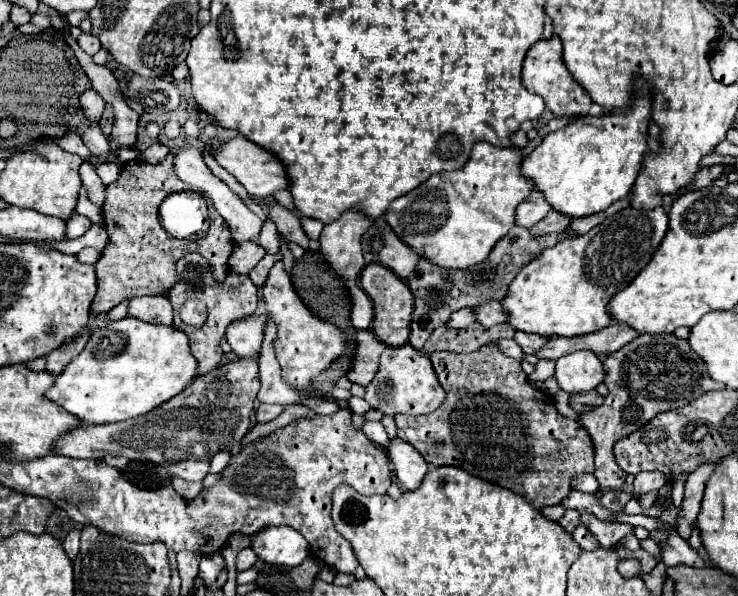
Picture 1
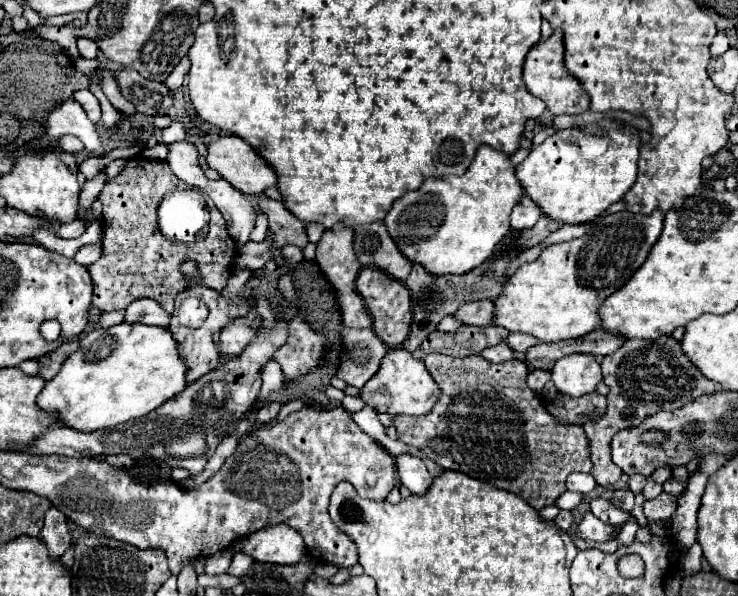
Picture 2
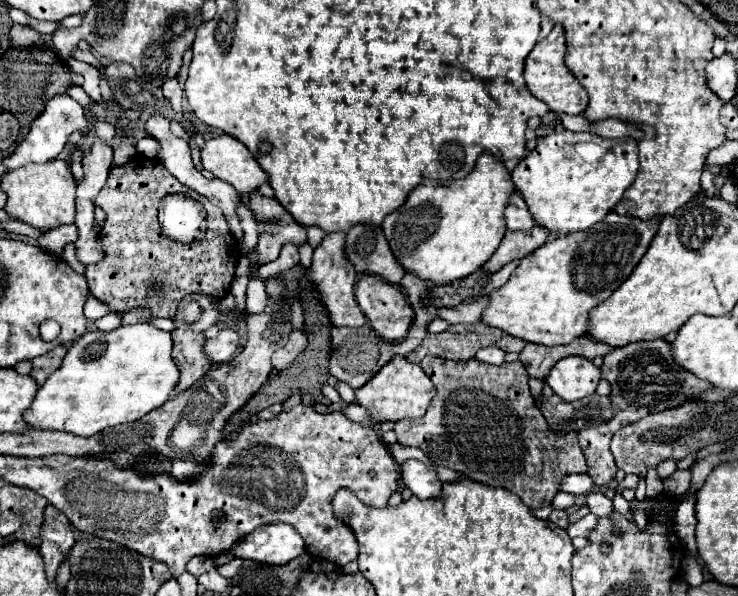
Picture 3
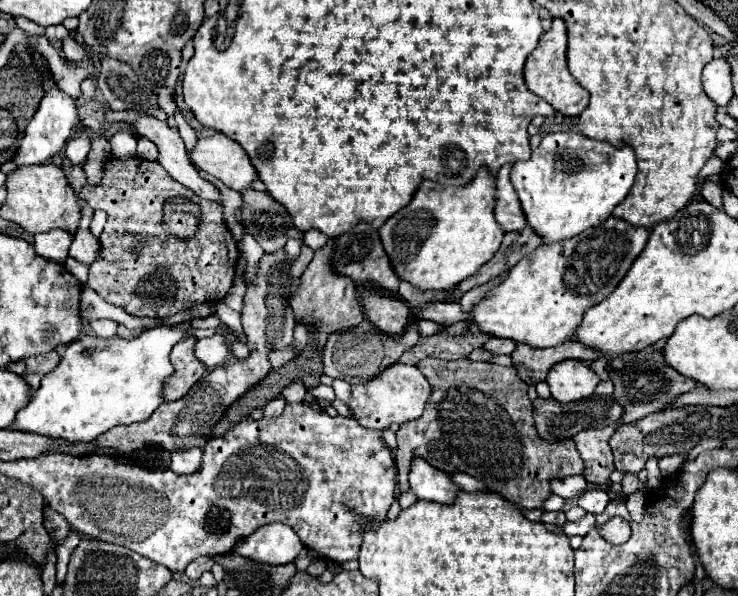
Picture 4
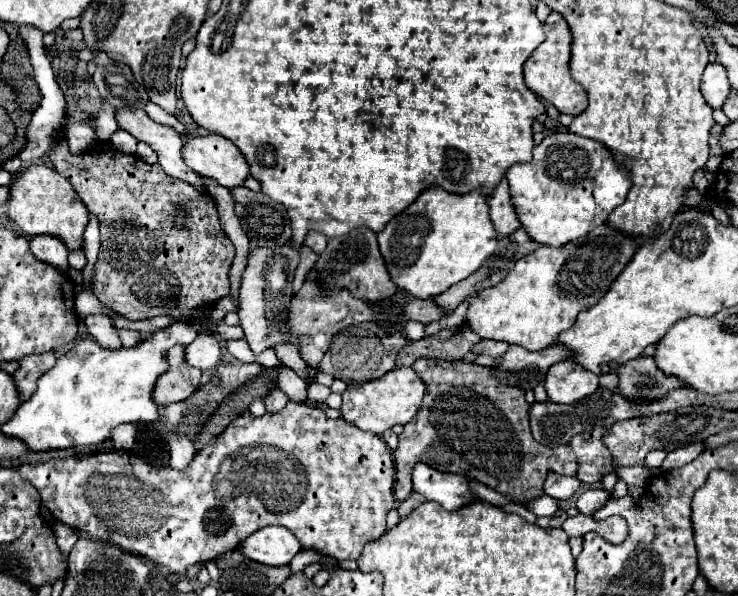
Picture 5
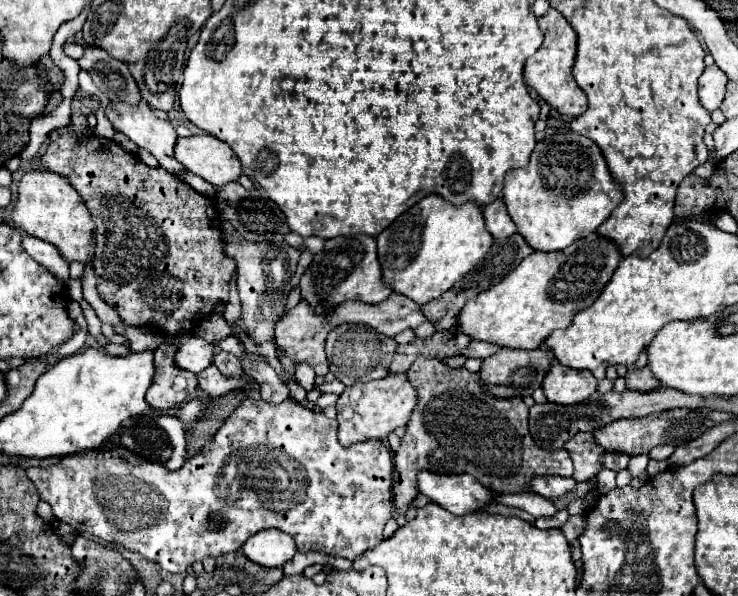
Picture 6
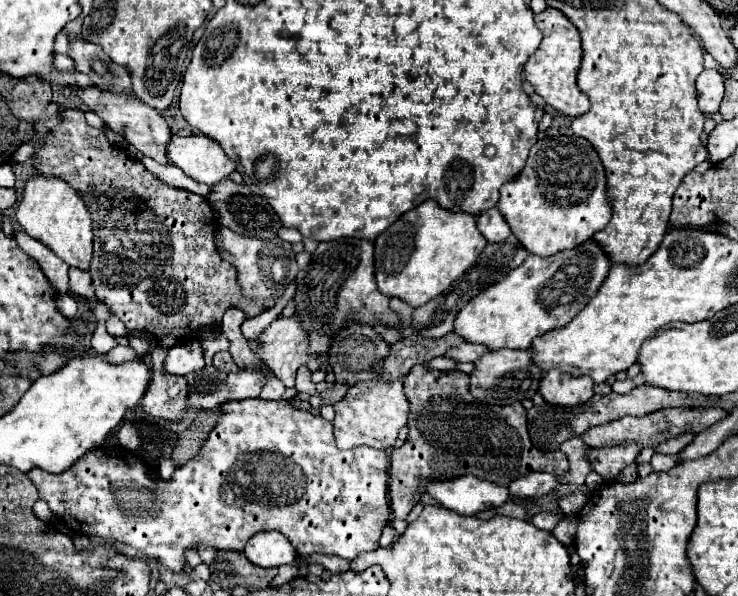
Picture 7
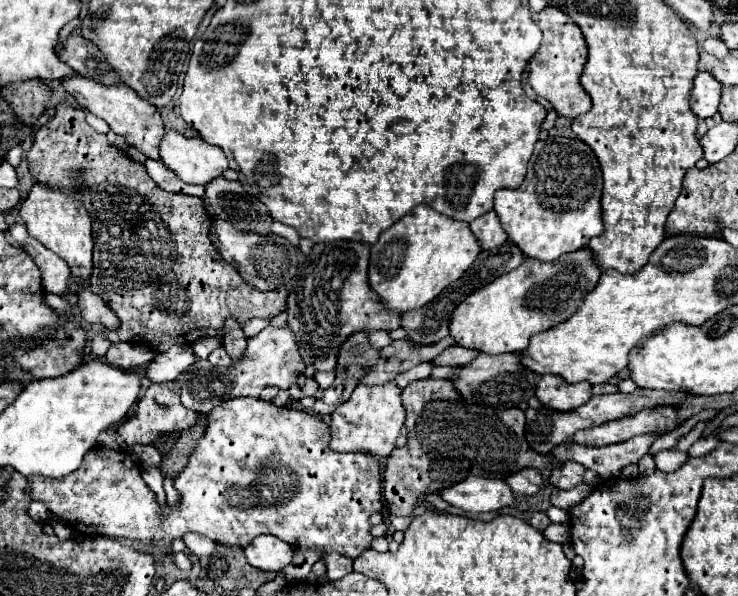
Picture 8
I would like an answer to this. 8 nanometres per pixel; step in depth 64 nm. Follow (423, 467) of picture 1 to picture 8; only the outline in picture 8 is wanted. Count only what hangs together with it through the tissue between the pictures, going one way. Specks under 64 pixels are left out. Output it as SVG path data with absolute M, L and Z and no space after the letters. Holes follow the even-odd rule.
M468 476L468 480L462 480L450 488L444 488L438 494L450 506L470 514L516 506L514 494L510 492L504 480L484 480L484 478Z

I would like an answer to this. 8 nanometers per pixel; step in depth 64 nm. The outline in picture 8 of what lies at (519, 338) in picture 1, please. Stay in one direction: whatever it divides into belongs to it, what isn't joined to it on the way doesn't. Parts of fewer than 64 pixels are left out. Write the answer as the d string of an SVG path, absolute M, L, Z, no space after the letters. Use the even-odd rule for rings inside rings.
M450 346L450 348L446 348L434 362L436 364L440 364L440 366L444 366L444 364L468 364L468 362L472 362L476 356L478 356L480 352L478 350L472 350L472 348L464 348L464 346Z

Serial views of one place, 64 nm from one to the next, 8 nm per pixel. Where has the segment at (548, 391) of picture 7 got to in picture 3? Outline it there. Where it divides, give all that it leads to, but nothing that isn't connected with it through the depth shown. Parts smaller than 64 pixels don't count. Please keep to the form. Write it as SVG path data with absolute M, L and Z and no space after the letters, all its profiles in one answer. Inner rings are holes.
M582 356L562 358L548 374L546 384L564 400L580 400L596 392L600 382L600 368Z

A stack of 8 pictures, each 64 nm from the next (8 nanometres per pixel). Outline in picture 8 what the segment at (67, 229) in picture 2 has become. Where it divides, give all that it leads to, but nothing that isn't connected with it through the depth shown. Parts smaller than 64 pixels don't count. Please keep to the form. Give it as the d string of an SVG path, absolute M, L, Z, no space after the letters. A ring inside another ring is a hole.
M14 224L10 232L14 240L20 242L20 246L32 256L32 260L40 268L44 290L52 294L64 294L68 290L68 278L70 278L68 264L62 258L58 258L54 252L50 252L46 246L42 246L38 240L28 236L24 224Z

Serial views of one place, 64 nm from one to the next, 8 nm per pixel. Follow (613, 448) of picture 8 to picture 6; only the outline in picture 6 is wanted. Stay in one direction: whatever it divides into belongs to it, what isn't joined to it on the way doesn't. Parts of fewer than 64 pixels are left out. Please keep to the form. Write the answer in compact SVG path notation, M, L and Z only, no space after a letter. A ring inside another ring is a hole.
M608 452L608 454L604 456L602 464L604 464L606 468L618 472L618 470L624 470L624 468L628 466L628 460L630 460L630 458L624 456L624 454L620 454L620 452Z

